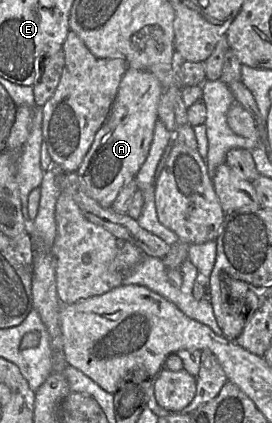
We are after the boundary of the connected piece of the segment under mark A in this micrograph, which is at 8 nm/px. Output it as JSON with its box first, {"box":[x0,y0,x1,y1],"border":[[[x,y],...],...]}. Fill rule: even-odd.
{"box":[76,68,163,207],"border":[[[128,68],[122,77],[110,113],[76,171],[88,195],[102,207],[112,207],[120,190],[135,179],[146,160],[163,92],[161,83],[149,71]]]}

